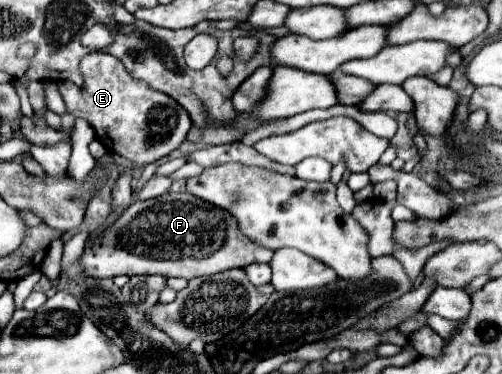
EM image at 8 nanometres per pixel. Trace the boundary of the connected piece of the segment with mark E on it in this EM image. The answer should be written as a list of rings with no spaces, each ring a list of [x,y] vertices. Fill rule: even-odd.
[[[94,51],[82,59],[80,69],[84,75],[82,89],[68,81],[60,81],[58,89],[64,97],[68,113],[90,121],[96,131],[96,139],[102,141],[108,151],[134,163],[152,163],[178,149],[186,139],[192,121],[184,107],[180,107],[172,97],[132,79],[116,57],[104,51]]]

